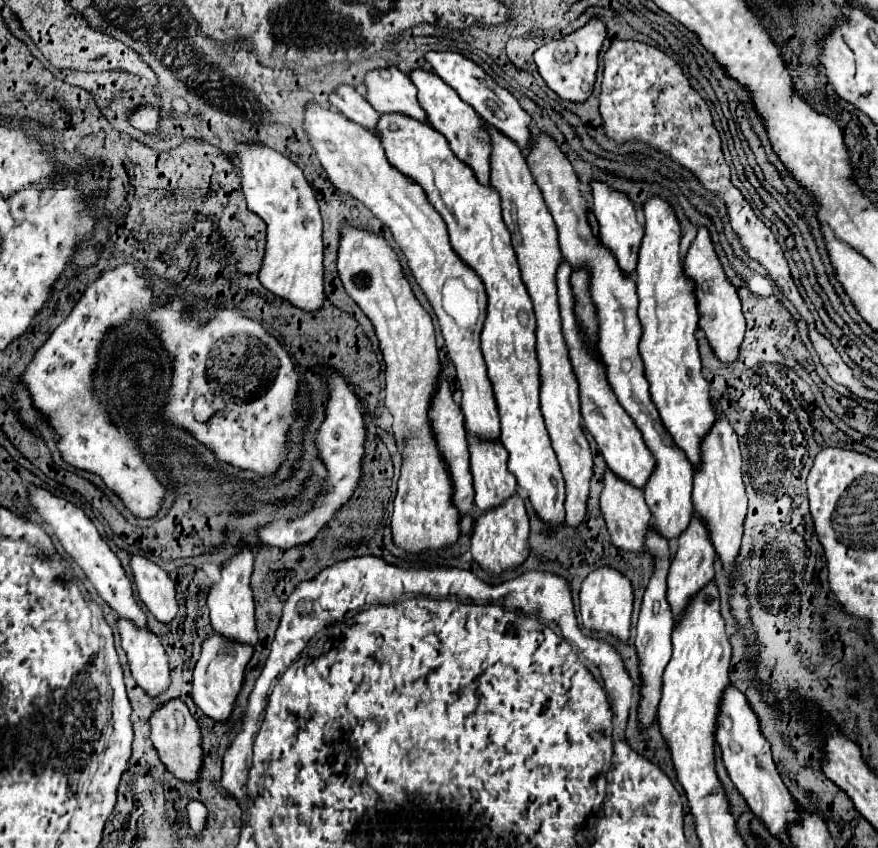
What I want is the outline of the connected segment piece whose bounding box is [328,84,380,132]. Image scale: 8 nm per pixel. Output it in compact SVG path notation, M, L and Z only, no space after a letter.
M342 84L338 86L334 92L330 92L328 96L330 106L334 106L338 112L342 112L348 120L368 128L368 130L376 130L376 122L378 122L378 112L364 100L364 96L360 96L356 92L354 86Z

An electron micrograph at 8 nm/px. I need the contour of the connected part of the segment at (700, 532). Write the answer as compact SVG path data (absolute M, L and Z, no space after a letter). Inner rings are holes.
M692 514L690 522L692 524L678 536L678 550L676 550L676 556L672 560L670 574L668 574L668 594L666 594L666 598L668 598L670 608L674 612L674 620L678 620L678 616L684 610L688 598L694 596L700 588L704 588L714 578L716 552L714 552L714 544L710 544L710 530L694 514Z

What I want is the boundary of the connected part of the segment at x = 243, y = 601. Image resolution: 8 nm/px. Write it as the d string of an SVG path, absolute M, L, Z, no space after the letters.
M242 544L240 552L234 554L230 560L222 564L220 580L212 584L208 592L208 608L210 608L210 620L212 628L216 632L222 632L222 636L242 640L244 644L256 644L256 622L254 622L254 598L250 590L250 574L252 574L252 550L248 544Z

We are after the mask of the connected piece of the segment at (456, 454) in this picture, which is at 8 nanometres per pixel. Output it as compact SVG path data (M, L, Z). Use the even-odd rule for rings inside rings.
M442 376L440 378L440 384L438 384L438 392L434 394L434 400L432 400L432 406L430 408L430 420L432 420L432 430L434 430L434 436L436 436L436 442L438 442L438 448L442 450L444 458L446 458L446 464L450 468L450 476L452 476L452 482L454 482L454 504L456 508L460 510L460 516L464 514L474 514L476 506L474 506L474 488L472 488L472 474L470 474L470 468L468 468L468 442L466 442L466 428L464 428L464 416L460 412L460 408L454 404L452 400L452 392L450 392L450 386L446 382L446 378Z

